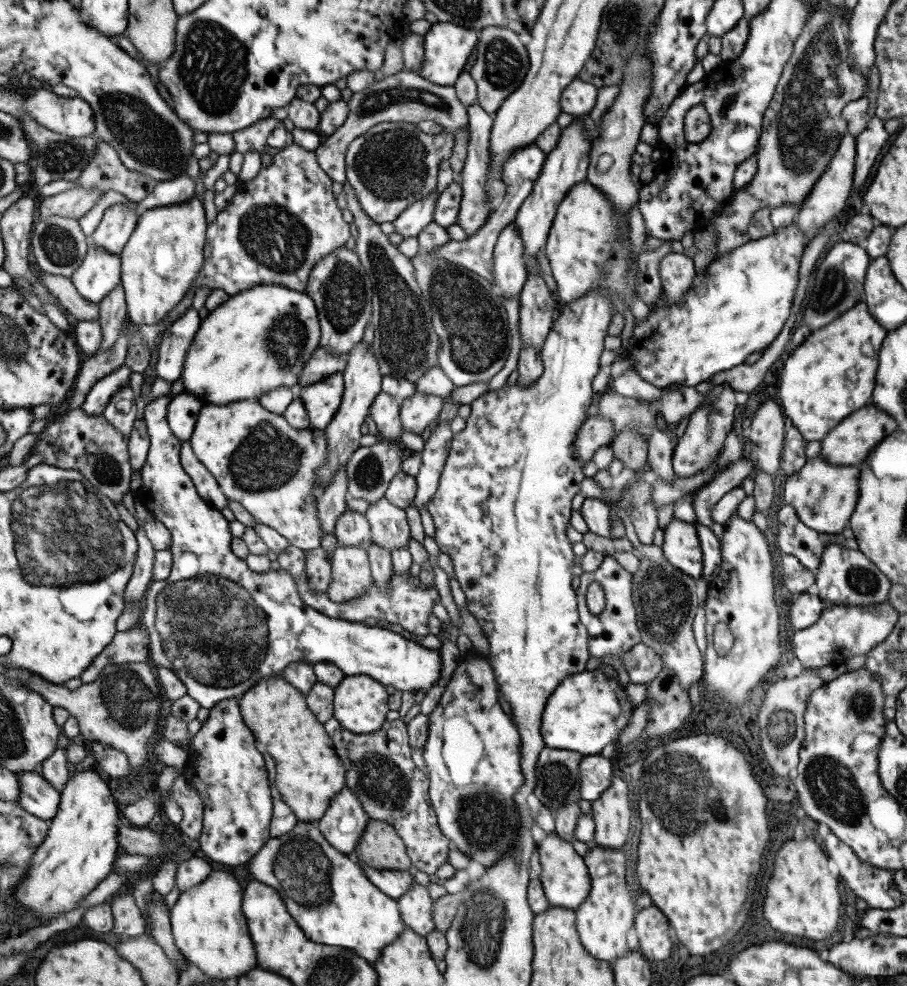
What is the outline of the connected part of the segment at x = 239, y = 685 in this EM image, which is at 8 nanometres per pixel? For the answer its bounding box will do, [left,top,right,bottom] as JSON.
[134,395,441,710]

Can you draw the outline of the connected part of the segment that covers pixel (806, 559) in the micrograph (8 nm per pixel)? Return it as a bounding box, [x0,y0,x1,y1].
[777,505,858,575]

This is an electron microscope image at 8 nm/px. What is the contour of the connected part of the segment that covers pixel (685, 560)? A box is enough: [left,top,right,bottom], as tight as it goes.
[660,517,702,578]

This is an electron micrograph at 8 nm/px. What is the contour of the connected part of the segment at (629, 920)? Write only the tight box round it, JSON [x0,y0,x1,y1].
[574,841,634,964]

